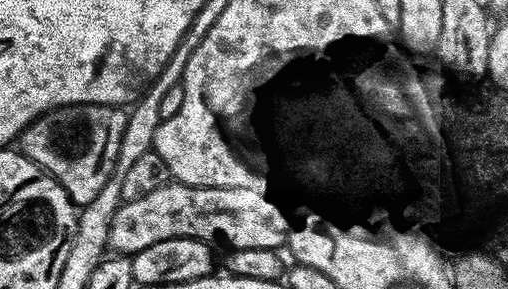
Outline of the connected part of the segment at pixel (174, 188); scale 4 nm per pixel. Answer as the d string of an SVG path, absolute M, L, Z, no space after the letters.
M168 183L157 187L157 191L149 191L149 195L145 195L141 199L133 199L132 201L124 201L120 205L117 215L111 224L111 240L110 248L119 255L134 255L137 251L141 251L145 247L151 246L152 243L161 243L165 239L173 239L174 237L195 237L198 241L206 241L214 243L216 246L227 245L228 250L232 249L273 249L276 251L282 250L288 244L289 234L293 228L292 218L287 218L287 213L278 205L274 196L258 193L257 191L249 191L241 187L233 187L232 189L197 189L189 185L180 185L178 183Z

